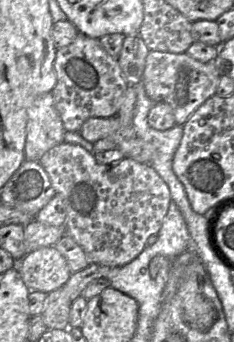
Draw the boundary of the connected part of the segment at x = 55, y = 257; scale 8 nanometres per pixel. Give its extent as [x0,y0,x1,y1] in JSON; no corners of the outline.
[17,246,72,294]

